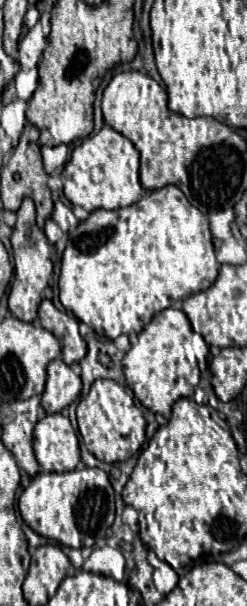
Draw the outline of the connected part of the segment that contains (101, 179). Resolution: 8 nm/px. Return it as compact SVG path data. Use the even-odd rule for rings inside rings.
M104 126L98 134L84 138L70 154L66 168L60 178L64 182L64 196L72 206L80 206L88 212L104 208L118 210L134 204L142 196L142 186L138 180L138 152L134 144L120 132ZM100 170L100 172L94 172Z

